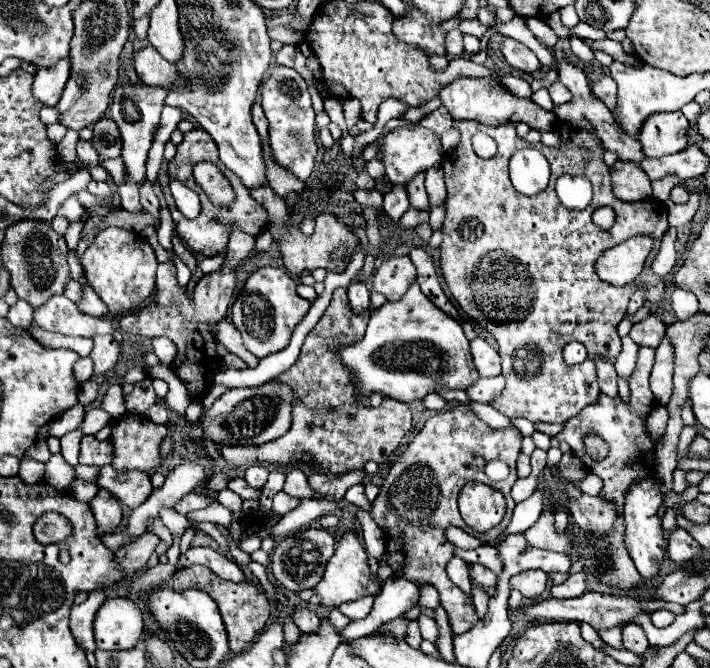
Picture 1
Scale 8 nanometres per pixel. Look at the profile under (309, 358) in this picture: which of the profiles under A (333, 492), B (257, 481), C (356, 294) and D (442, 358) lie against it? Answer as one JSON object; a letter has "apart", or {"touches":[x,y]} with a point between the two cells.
{"A":{"touches":[340,473]},"B":{"touches":[257,464]},"C":{"touches":[349,304]},"D":{"touches":[350,345]}}

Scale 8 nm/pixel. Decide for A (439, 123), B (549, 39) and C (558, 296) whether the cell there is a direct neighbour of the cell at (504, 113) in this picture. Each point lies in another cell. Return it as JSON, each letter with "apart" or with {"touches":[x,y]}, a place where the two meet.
{"A":{"touches":[447,113]},"B":"apart","C":{"touches":[485,124]}}

